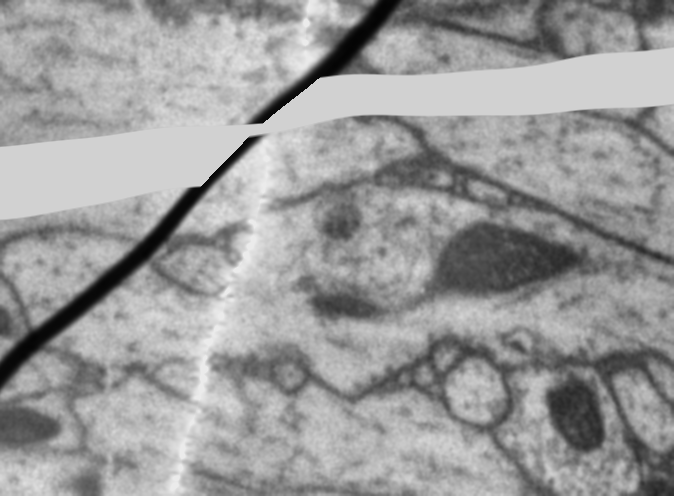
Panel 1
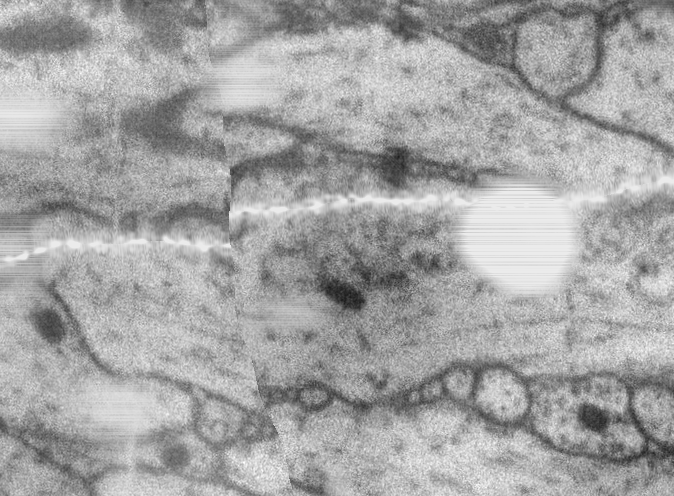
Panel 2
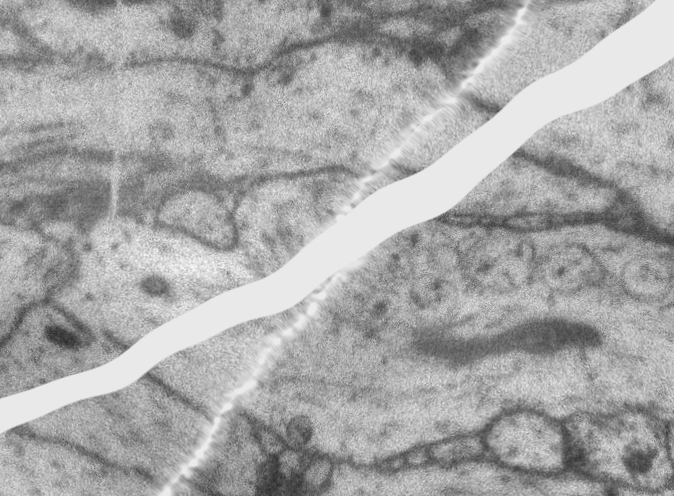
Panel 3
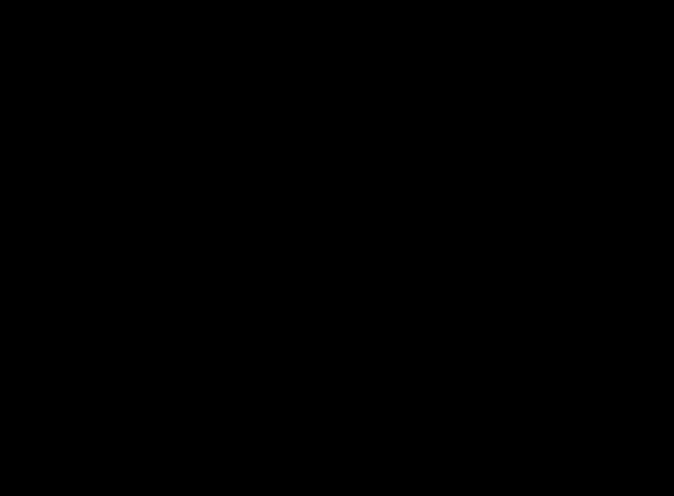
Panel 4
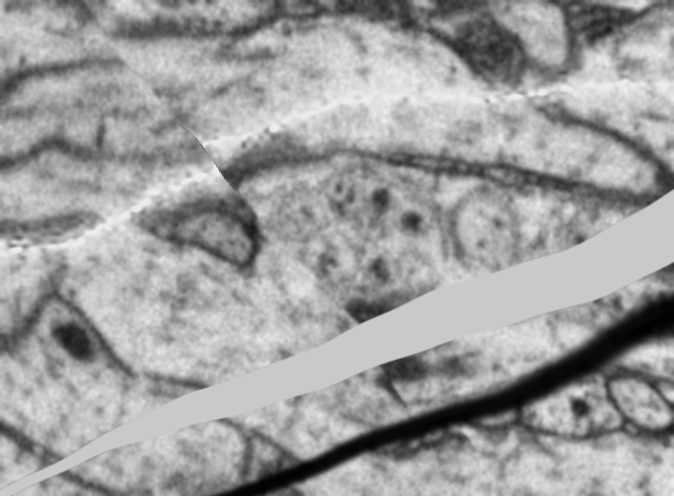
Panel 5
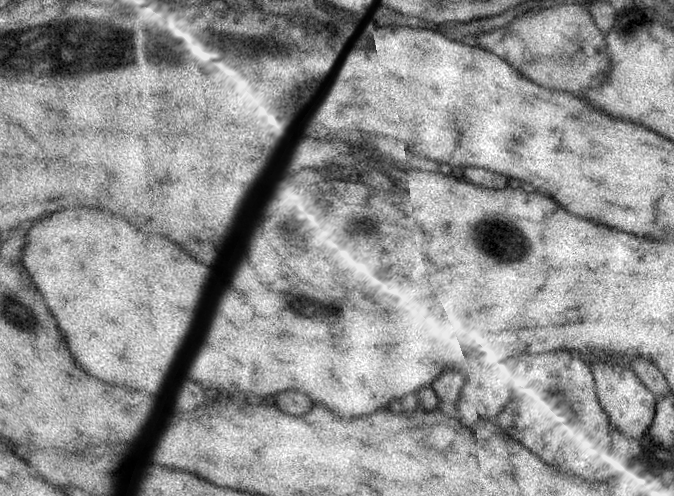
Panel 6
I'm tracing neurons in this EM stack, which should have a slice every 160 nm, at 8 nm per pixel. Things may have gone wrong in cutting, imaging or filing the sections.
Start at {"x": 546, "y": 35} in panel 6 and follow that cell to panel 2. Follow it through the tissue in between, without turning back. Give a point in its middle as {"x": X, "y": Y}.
{"x": 557, "y": 54}

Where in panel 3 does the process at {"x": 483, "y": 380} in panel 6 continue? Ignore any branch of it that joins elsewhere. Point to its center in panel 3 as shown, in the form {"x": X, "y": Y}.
{"x": 533, "y": 442}

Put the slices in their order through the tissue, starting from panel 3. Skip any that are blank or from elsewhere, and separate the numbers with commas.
3, 5, 2, 6, 1

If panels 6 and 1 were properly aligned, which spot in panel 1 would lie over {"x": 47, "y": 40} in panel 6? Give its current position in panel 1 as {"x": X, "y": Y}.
{"x": 49, "y": 34}

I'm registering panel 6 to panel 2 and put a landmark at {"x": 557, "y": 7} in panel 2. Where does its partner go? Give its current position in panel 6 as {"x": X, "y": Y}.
{"x": 546, "y": 0}

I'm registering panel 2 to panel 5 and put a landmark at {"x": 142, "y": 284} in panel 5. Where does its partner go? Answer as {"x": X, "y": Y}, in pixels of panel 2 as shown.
{"x": 145, "y": 291}

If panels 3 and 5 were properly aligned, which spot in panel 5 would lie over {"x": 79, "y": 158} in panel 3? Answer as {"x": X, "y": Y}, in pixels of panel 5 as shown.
{"x": 77, "y": 181}

